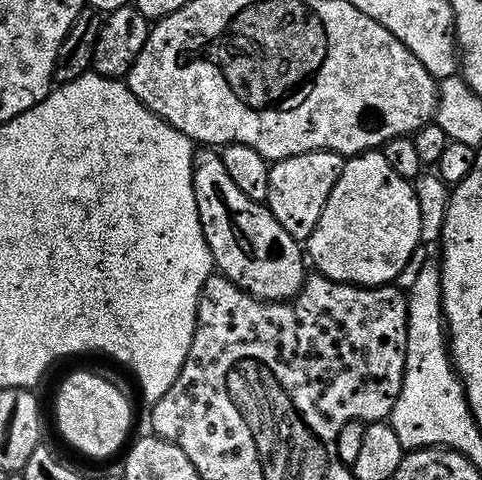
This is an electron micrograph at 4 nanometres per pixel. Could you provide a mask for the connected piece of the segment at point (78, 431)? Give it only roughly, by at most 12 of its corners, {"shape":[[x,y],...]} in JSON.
{"shape":[[73,373],[57,429],[83,456],[113,457],[133,409],[107,378]]}

